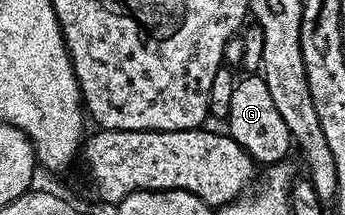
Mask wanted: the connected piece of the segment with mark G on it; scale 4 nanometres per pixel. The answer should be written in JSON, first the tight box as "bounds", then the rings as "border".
{"bounds":[225,74,293,166],"border":[[[247,74],[247,77],[240,79],[236,83],[230,99],[229,114],[225,121],[226,131],[241,146],[241,150],[245,150],[256,165],[271,164],[267,166],[279,166],[287,155],[292,155],[293,145],[291,143],[291,135],[289,134],[289,126],[285,126],[284,120],[281,119],[281,113],[278,112],[277,106],[273,102],[273,98],[269,95],[269,86],[265,86],[262,75]]]}

